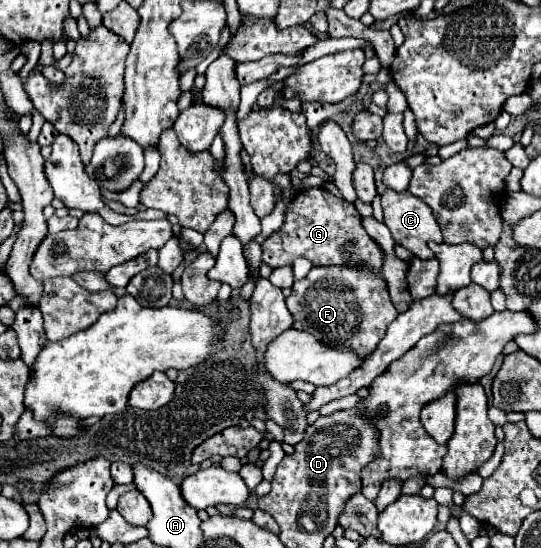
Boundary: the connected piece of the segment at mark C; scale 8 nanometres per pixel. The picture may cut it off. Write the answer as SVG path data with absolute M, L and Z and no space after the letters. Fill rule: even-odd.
M386 190L382 194L382 208L384 208L384 224L390 228L392 238L398 246L408 248L416 258L420 260L428 260L434 258L434 252L428 248L428 242L442 242L442 234L440 234L440 226L436 222L436 218L432 216L432 210L428 204L424 204L420 198L412 196L410 192L392 192Z

